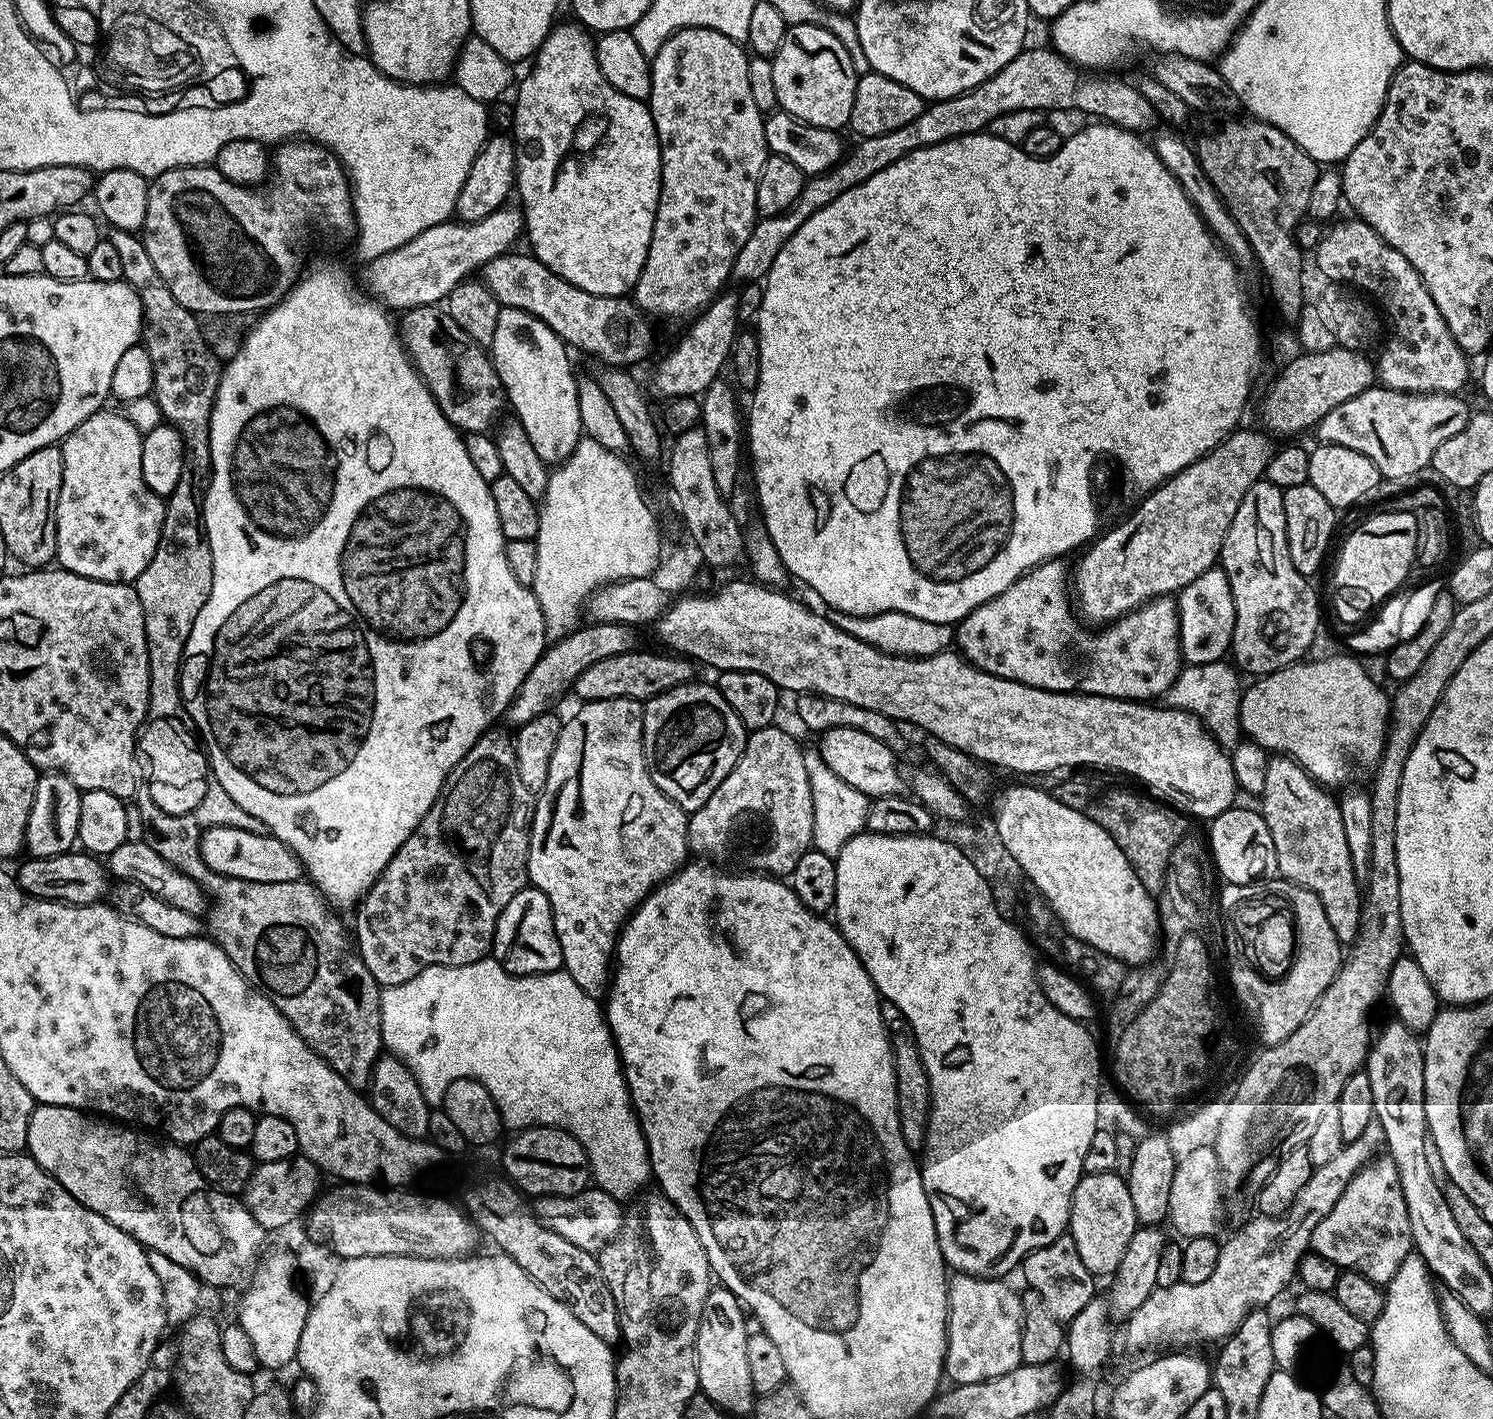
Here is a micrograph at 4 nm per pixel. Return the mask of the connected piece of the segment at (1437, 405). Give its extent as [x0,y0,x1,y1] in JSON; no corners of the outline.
[1314,386,1470,480]

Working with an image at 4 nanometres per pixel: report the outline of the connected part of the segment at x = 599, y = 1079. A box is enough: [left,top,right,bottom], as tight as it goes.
[380,958,652,1201]

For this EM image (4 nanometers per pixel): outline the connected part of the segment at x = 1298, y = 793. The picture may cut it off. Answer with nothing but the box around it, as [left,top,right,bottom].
[1258,754,1362,945]

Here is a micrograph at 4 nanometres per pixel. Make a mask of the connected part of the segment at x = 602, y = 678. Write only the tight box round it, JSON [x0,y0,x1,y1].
[571,650,693,702]

